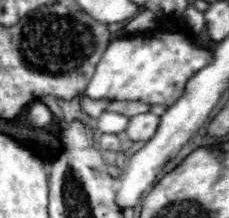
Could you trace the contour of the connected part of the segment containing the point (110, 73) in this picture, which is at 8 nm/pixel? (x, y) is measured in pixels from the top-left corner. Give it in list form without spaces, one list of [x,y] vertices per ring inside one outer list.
[[[152,31],[152,33],[144,33],[144,35],[134,35],[134,37],[120,37],[114,39],[106,53],[102,55],[94,77],[90,79],[88,87],[86,87],[86,97],[90,99],[118,99],[118,101],[142,101],[148,105],[162,105],[162,107],[172,107],[174,101],[180,97],[180,93],[184,93],[184,85],[186,81],[196,75],[204,65],[208,65],[212,61],[212,55],[206,49],[198,49],[192,39],[184,33],[184,31]]]

